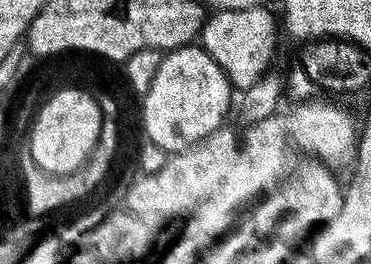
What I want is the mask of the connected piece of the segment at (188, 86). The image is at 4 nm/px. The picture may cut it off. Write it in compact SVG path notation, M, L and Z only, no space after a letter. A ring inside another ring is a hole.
M190 44L168 51L161 59L159 72L155 72L155 80L151 80L151 88L143 96L144 137L150 142L160 142L166 148L181 148L186 143L200 142L213 131L222 129L221 110L229 106L229 98L225 95L225 90L229 89L228 76L200 45ZM176 66L186 66L189 71L185 75L173 75ZM185 117L189 117L186 122ZM185 126L189 131L185 131Z

